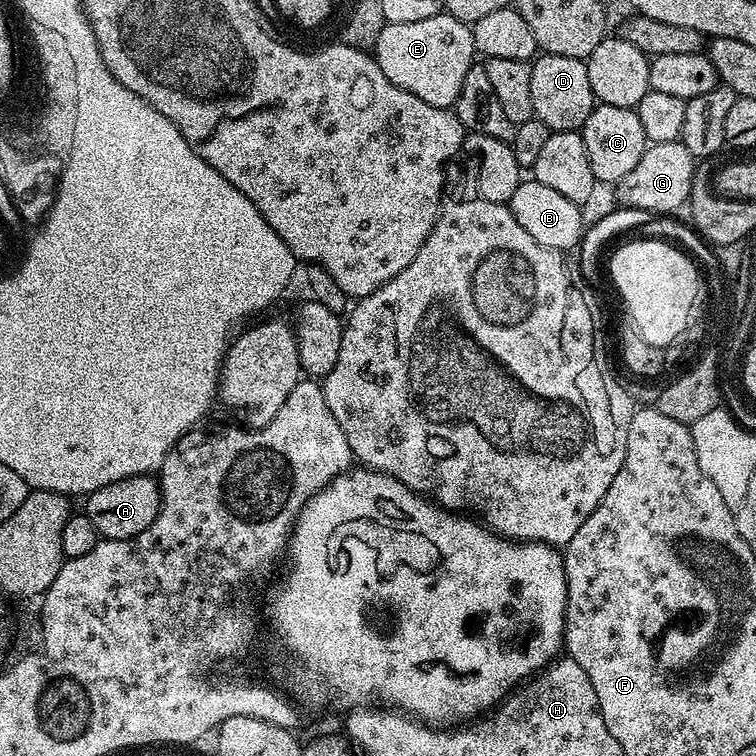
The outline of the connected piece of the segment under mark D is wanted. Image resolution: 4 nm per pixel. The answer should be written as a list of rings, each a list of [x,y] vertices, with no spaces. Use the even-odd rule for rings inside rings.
[[[540,54],[531,61],[531,66],[530,98],[534,101],[535,119],[542,121],[549,130],[554,132],[579,132],[598,103],[594,90],[590,90],[587,63],[578,58],[566,58],[562,54]]]

